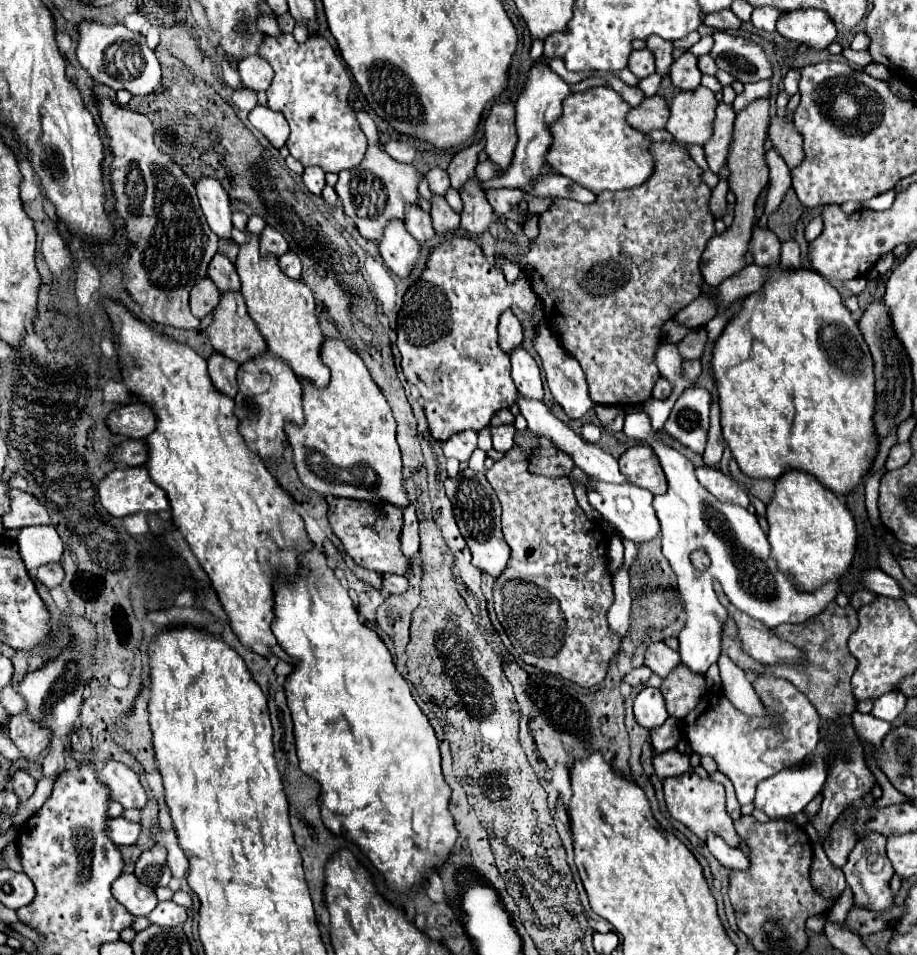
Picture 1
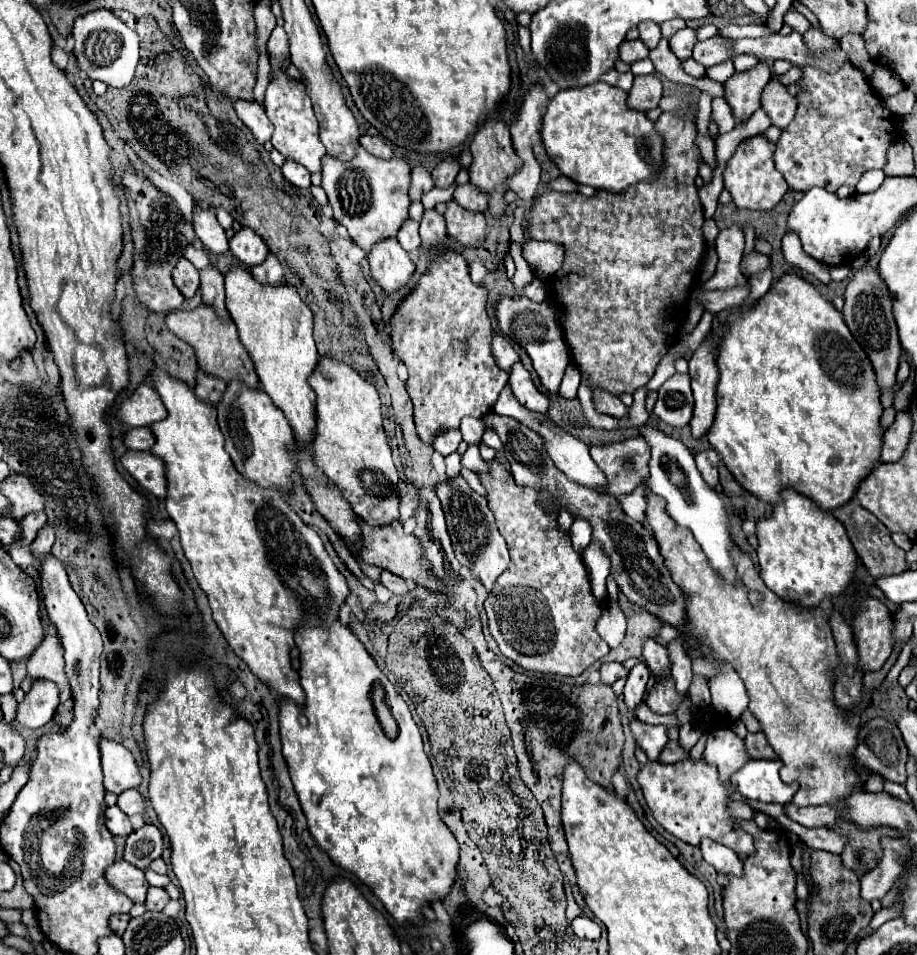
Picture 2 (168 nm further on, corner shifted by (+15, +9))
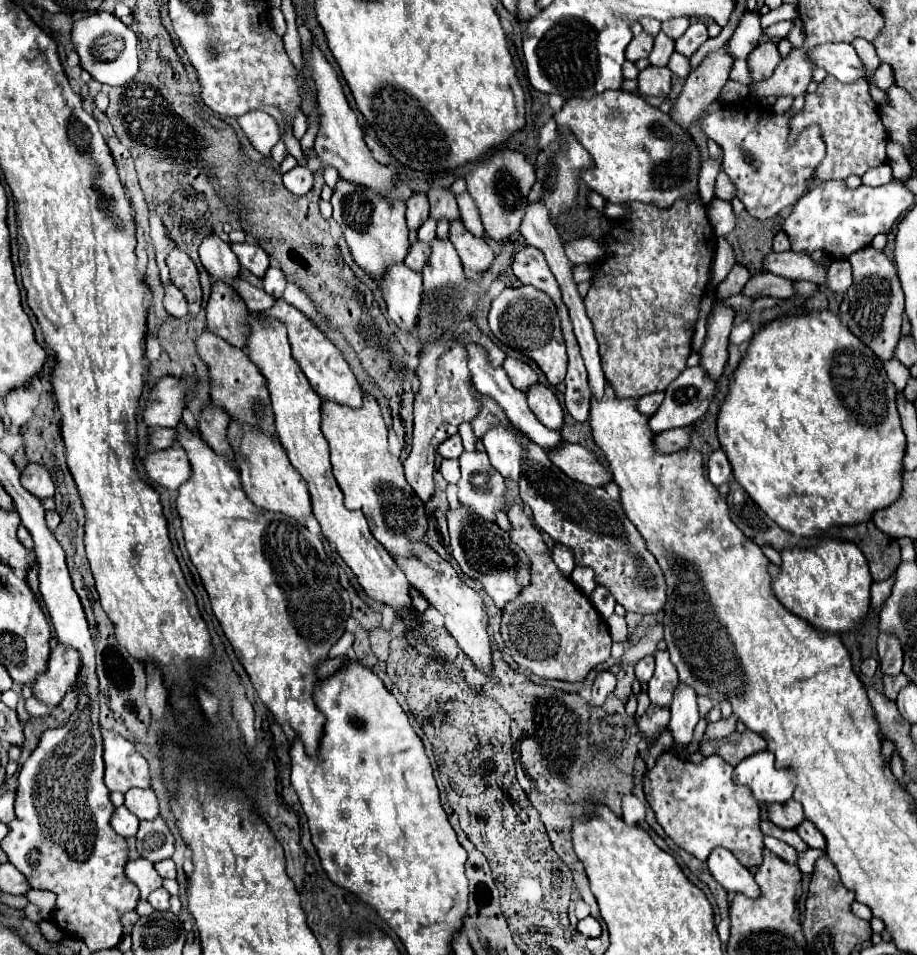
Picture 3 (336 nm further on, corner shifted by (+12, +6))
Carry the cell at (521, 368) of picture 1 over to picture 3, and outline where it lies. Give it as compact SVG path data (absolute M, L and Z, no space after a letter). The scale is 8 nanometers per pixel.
M534 385L532 391L526 393L528 397L528 405L534 411L534 415L540 419L540 423L544 423L544 427L552 429L552 431L560 431L562 423L564 423L564 411L560 401L556 399L554 391L544 387L544 385Z

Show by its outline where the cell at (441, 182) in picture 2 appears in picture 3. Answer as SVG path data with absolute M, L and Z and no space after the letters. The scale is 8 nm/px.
M434 187L428 193L428 201L430 201L430 217L434 221L446 219L446 221L456 221L460 219L460 209L456 205L456 197L442 187Z

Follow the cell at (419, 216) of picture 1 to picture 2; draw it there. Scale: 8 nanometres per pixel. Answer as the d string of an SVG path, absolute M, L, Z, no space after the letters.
M407 218L405 220L405 226L401 226L401 232L397 234L397 240L401 244L403 250L407 252L415 252L419 246L421 246L421 238L419 238L419 222Z

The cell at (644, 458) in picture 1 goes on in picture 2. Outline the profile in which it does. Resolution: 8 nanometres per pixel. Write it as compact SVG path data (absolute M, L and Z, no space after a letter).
M629 438L615 444L591 446L591 458L605 472L609 492L631 494L649 476L649 446L639 438Z

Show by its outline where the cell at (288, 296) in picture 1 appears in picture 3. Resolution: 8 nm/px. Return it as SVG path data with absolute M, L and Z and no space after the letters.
M256 313L250 315L250 337L248 337L248 357L260 373L268 379L268 391L276 415L276 429L280 443L284 451L288 453L288 459L292 467L304 477L308 483L310 495L312 495L312 509L314 517L318 519L322 527L322 535L336 545L338 555L344 559L344 563L354 571L360 587L366 591L368 597L374 601L380 601L384 605L390 605L404 621L408 631L418 631L420 621L412 615L412 599L410 599L410 583L406 581L406 575L400 571L396 561L376 543L374 535L368 529L366 517L360 511L348 511L342 503L342 491L332 475L330 467L330 451L328 451L328 441L324 439L320 431L320 405L322 399L312 391L308 379L304 379L304 373L300 367L296 367L296 361L292 359L290 347L288 347L288 337L284 331L282 323L270 323L264 325L256 317Z

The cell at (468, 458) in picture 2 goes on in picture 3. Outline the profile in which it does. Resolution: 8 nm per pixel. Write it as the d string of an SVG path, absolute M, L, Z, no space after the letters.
M464 451L460 455L462 477L458 481L458 499L464 507L482 519L494 521L496 513L506 509L506 485L482 451Z

